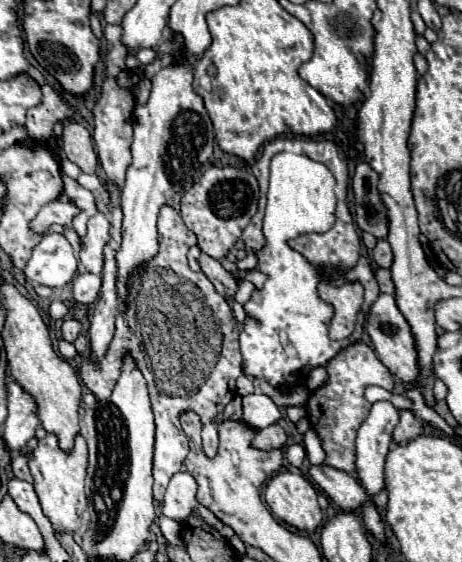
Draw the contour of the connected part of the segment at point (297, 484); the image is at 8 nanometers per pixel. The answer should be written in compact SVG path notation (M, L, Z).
M278 472L276 476L272 476L268 480L264 496L266 496L266 502L268 502L270 510L272 510L272 514L276 514L282 522L290 524L298 532L314 532L316 528L322 526L324 514L322 514L322 508L318 504L318 494L316 494L314 486L302 474Z

